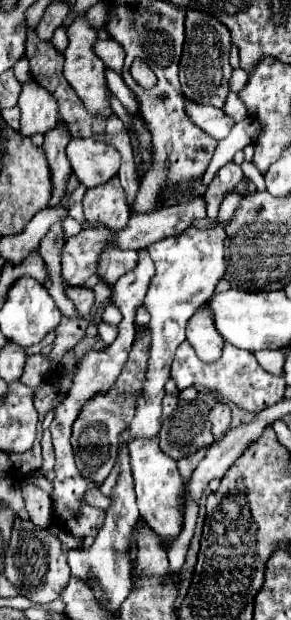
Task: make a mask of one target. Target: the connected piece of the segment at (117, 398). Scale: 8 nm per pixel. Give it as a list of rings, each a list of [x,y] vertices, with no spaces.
[[[142,327],[132,343],[128,361],[126,361],[122,373],[118,375],[118,379],[114,381],[114,385],[108,391],[96,393],[94,397],[90,397],[82,405],[80,415],[72,425],[70,441],[74,447],[74,457],[76,457],[78,469],[82,471],[82,475],[86,475],[88,479],[94,479],[98,485],[102,485],[104,479],[108,477],[108,473],[112,471],[112,465],[116,461],[116,441],[118,441],[120,433],[134,419],[136,403],[138,403],[138,399],[142,395],[142,387],[146,383],[148,357],[150,357],[150,329]]]

